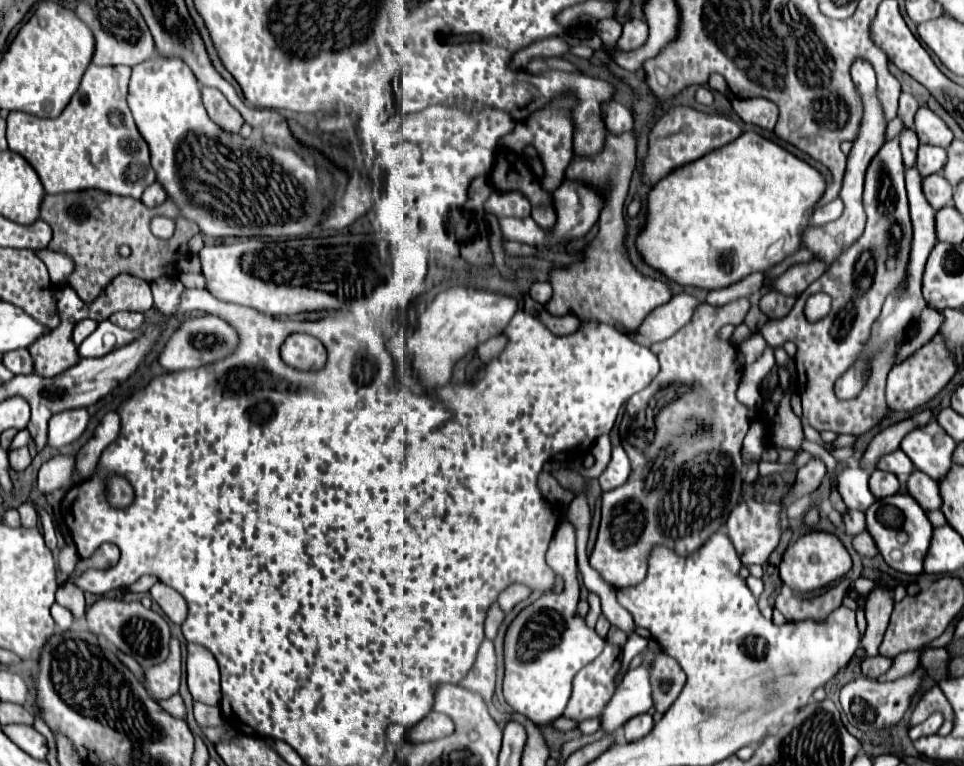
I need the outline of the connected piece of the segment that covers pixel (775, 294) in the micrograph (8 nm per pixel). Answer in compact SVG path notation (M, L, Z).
M770 291L768 295L762 297L760 309L768 319L782 319L794 307L794 301L796 301L796 297L784 295L780 291Z

